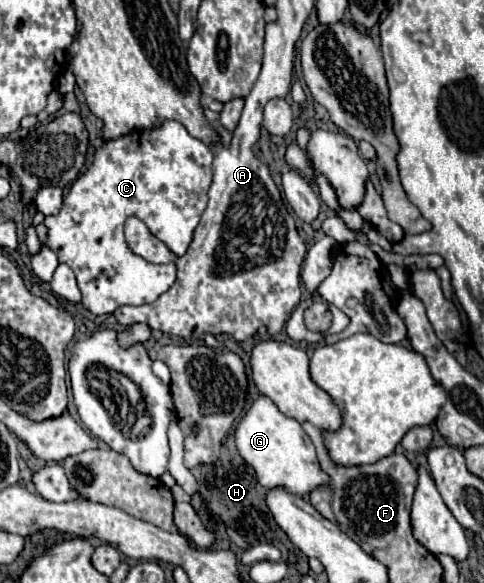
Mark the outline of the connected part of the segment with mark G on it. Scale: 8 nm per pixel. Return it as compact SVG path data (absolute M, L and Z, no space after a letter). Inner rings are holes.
M266 396L254 400L250 410L238 424L236 446L240 456L254 468L258 482L266 490L284 488L290 494L304 496L320 486L330 484L330 476L320 468L314 444L308 438L308 434L302 430L300 422L284 416L278 410L278 406Z

